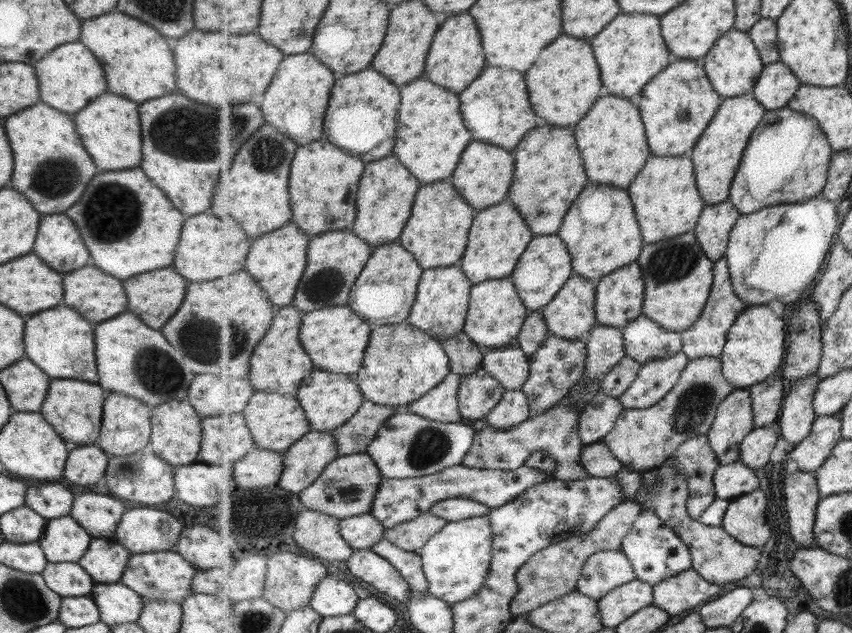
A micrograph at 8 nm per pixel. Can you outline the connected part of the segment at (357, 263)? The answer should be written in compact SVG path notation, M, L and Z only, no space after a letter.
M352 230L349 232L327 231L312 236L308 248L308 265L298 286L293 305L304 313L330 306L349 304L349 296L358 282L367 262L374 254L373 247Z

